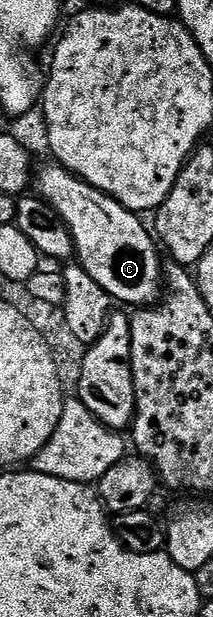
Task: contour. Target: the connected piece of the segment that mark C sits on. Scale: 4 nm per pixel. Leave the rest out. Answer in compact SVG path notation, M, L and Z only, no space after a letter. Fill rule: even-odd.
M56 163L36 170L35 189L68 227L76 260L114 302L148 307L162 296L163 259L157 255L159 245L154 234L145 230L138 214Z

